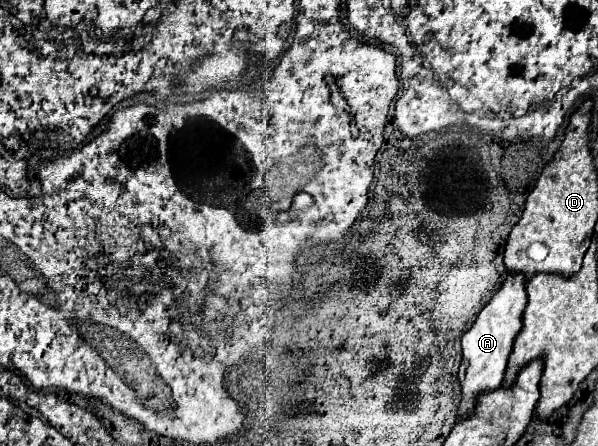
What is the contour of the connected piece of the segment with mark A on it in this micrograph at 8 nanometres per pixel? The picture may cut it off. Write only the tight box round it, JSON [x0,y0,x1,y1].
[458,272,528,414]

